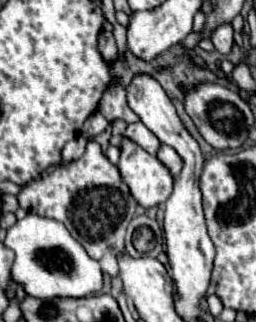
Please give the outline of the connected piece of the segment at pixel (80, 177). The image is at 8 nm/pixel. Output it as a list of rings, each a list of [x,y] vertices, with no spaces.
[[[96,140],[88,142],[82,158],[60,164],[44,178],[36,178],[24,184],[16,198],[20,202],[20,208],[26,212],[62,222],[70,234],[82,242],[86,252],[98,260],[108,252],[120,254],[124,250],[124,234],[138,206],[126,182],[122,180],[118,166],[106,158]]]

